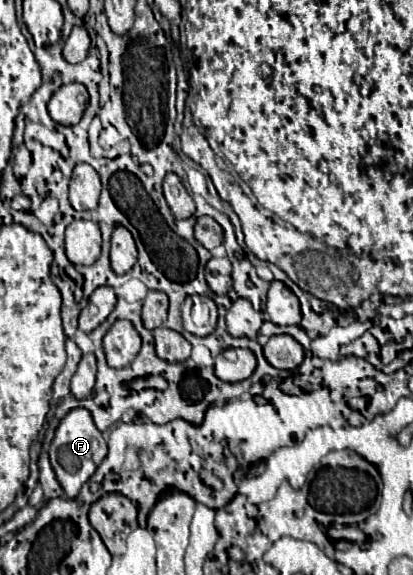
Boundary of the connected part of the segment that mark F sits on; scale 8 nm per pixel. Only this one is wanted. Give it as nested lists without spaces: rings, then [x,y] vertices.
[[[77,407],[71,409],[63,421],[59,423],[53,443],[51,443],[51,465],[57,473],[57,479],[61,483],[61,487],[65,489],[67,497],[75,497],[81,489],[81,485],[95,473],[95,469],[101,465],[101,461],[107,455],[107,441],[103,437],[103,433],[97,429],[91,413],[85,407]]]

